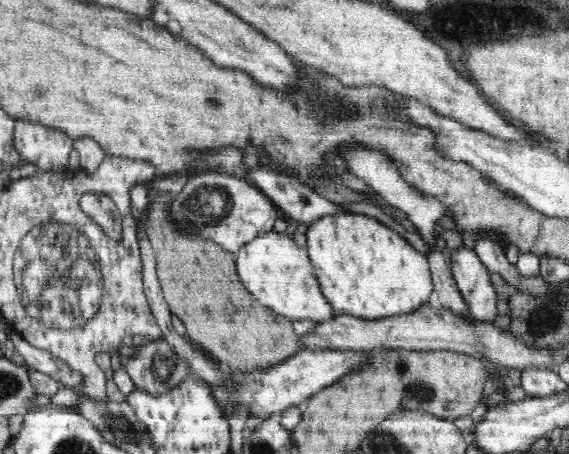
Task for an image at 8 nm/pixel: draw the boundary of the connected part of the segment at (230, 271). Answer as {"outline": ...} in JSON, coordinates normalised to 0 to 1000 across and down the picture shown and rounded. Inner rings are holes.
{"outline":[[[299,423],[274,427],[264,441],[260,467],[251,474],[251,491],[271,548],[286,654],[301,689],[323,711],[336,758],[374,793],[432,824],[446,815],[475,815],[534,771],[534,756],[515,725],[511,703],[467,676],[429,683],[439,661],[429,656],[432,670],[415,661],[415,643],[436,652],[436,639],[429,643],[431,630],[420,617],[411,557],[397,559],[394,551],[383,551],[387,542],[369,529],[332,524],[311,511],[292,471],[299,441]],[[411,692],[418,692],[418,700]]]}

